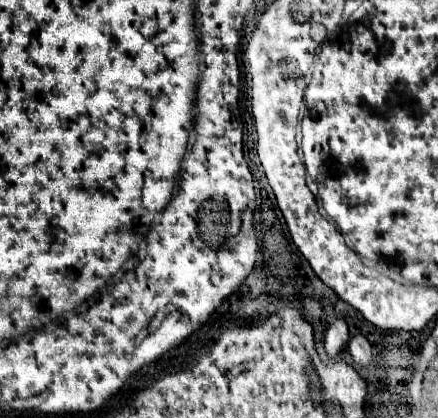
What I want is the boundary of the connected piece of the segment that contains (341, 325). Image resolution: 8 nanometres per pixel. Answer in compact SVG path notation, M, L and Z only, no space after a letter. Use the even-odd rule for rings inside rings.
M335 320L327 334L325 334L325 352L327 356L333 360L341 354L341 350L347 346L349 342L349 330L347 330L347 324L343 320Z

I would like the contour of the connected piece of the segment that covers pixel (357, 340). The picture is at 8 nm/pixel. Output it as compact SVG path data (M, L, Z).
M359 334L359 336L353 336L347 348L349 348L351 358L353 358L355 364L359 364L359 366L369 366L373 352L371 352L371 344L367 342L365 336L361 336L361 334Z

